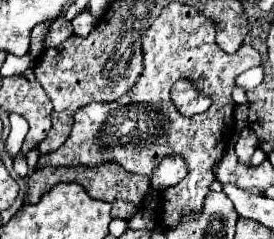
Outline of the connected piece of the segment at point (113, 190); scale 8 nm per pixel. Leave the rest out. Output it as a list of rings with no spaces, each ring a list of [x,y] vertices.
[[[104,163],[98,167],[44,167],[44,169],[36,169],[30,177],[28,177],[28,201],[30,203],[38,203],[40,197],[44,193],[48,193],[56,183],[80,183],[84,187],[86,193],[94,191],[92,197],[108,201],[112,205],[112,219],[130,219],[130,215],[136,215],[138,211],[144,209],[144,197],[150,189],[150,179],[144,175],[136,175],[136,173],[128,173],[122,165],[118,163]]]

